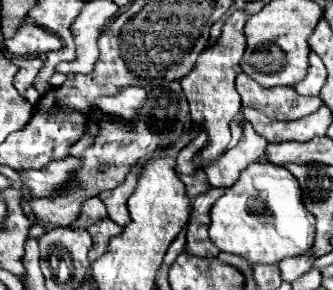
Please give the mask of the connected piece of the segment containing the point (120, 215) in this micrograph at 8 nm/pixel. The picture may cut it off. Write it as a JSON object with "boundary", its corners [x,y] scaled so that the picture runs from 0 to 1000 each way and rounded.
{"boundary":[[[387,597],[375,631],[363,631],[357,645],[333,652],[333,659],[309,659],[297,672],[297,686],[315,700],[327,748],[357,769],[363,783],[375,783],[387,769],[387,728],[381,728],[381,686],[393,679],[393,666],[405,659],[411,638],[411,603]]]}

